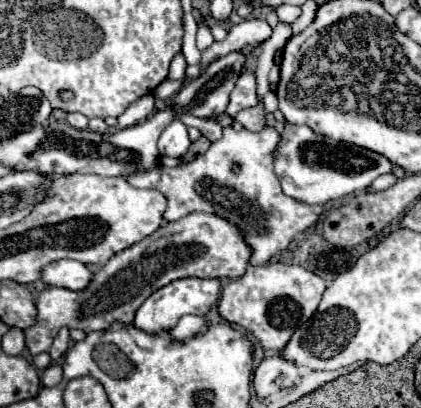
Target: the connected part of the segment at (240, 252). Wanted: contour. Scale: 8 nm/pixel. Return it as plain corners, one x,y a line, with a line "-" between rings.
189,213
187,217
181,217
179,221
163,223
155,233
151,233
143,241
123,249
121,253
115,253
93,275
87,289
71,291
71,289
59,289
59,287
45,287
35,299
37,321
35,321
33,327
27,327
23,331
25,333
25,345
27,345
31,355
39,355
43,351
49,351
49,347
51,347
51,343
53,343
53,339
55,339
55,335
59,333
61,327
81,329
85,333
91,333
91,331
109,329
113,321
119,321
123,325
131,325
133,317
135,317
135,311
143,305
143,301
151,293
155,293
157,289
165,287
167,283
171,283
175,279
183,279
183,277
239,279
245,273
245,269
249,265
249,259
251,259
251,249
243,241
243,235
239,233
239,229
235,229
235,225
231,225
231,221
227,221
225,217
219,217
215,213

